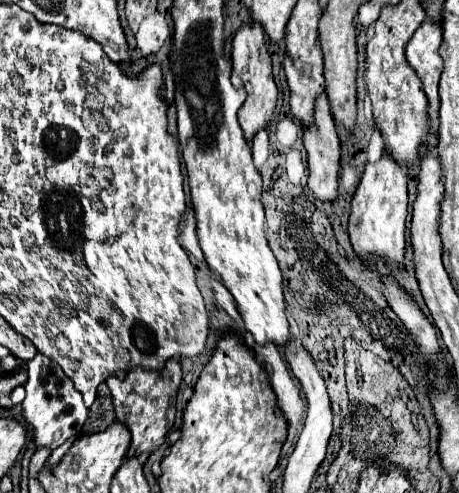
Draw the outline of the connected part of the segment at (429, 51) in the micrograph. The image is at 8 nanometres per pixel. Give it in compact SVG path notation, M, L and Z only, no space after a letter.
M430 19L422 21L422 27L414 31L410 43L406 45L406 61L416 71L424 85L424 93L428 97L428 117L434 129L438 129L438 81L442 73L442 57L438 53L442 43L442 29L440 25L432 23Z

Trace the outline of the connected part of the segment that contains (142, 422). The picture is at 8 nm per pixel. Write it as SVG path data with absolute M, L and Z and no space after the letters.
M170 359L162 371L132 369L126 375L126 379L116 379L116 377L108 379L108 389L112 393L116 419L124 423L132 435L128 457L150 455L164 443L170 427L174 425L174 415L176 415L174 399L176 399L180 381L182 381L182 371L176 359Z

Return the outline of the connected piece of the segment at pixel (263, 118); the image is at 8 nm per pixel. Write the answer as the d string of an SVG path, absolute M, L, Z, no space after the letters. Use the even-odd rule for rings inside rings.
M242 23L240 29L234 35L232 41L232 85L234 87L244 87L248 97L244 101L244 105L238 111L238 121L240 127L244 131L246 141L252 141L252 137L264 129L272 117L272 111L276 107L276 97L278 97L278 89L272 77L272 61L270 55L266 51L266 43L264 43L264 29L260 27L260 23Z

